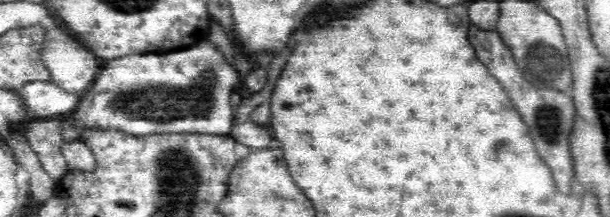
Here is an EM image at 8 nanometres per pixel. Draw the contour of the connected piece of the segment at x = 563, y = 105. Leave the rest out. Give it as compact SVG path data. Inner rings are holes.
M474 25L470 26L470 45L476 49L478 59L484 63L490 73L500 81L502 89L516 111L522 116L522 120L529 129L529 136L534 142L536 153L554 178L554 187L562 193L570 193L570 177L572 177L572 162L570 150L568 150L568 133L572 122L576 121L574 106L569 94L562 94L556 90L536 90L534 86L522 78L522 72L514 62L510 50L506 49L504 42L496 32L482 32Z

